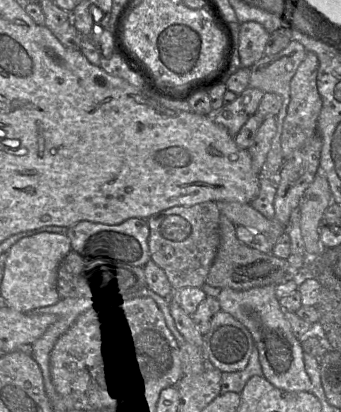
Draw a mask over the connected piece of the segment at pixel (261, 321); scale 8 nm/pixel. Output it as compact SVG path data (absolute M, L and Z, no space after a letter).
M276 285L254 287L243 291L223 288L217 298L221 311L232 315L250 331L259 353L263 376L279 389L311 392L312 383L305 369L302 342L291 330L285 311L276 295Z

